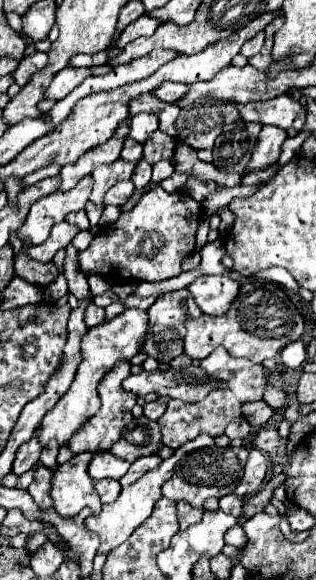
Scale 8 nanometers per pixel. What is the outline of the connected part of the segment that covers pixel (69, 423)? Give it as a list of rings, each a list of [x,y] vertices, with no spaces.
[[[126,309],[122,315],[118,315],[110,323],[102,323],[102,325],[94,327],[82,337],[84,359],[76,371],[72,387],[60,397],[60,401],[54,405],[54,409],[48,411],[42,419],[42,429],[38,431],[38,439],[42,445],[48,445],[50,439],[56,439],[60,445],[66,443],[82,427],[82,423],[88,417],[92,417],[92,413],[96,413],[96,409],[100,409],[100,397],[96,391],[100,379],[104,377],[104,373],[108,373],[114,367],[116,361],[132,359],[140,351],[142,341],[146,337],[146,329],[148,329],[146,311]]]

